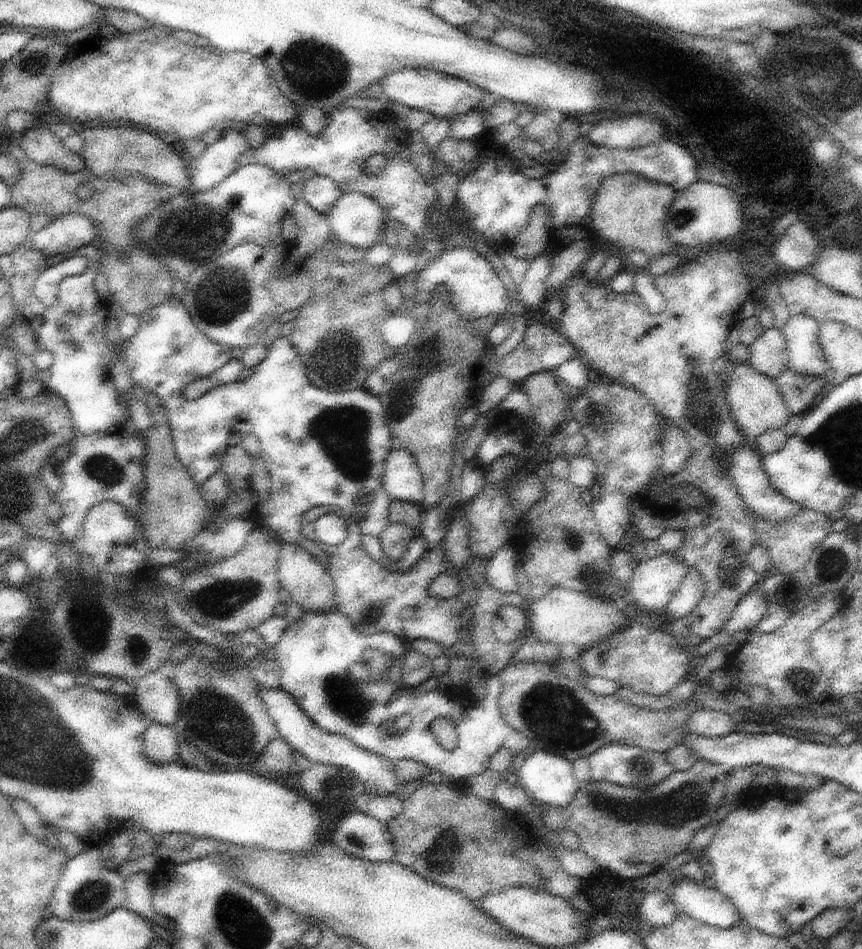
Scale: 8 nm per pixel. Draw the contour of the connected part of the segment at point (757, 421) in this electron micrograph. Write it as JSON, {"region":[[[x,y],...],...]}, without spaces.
{"region":[[[751,361],[732,363],[730,372],[726,375],[727,400],[730,404],[732,416],[746,438],[746,441],[755,443],[764,432],[774,429],[782,429],[788,420],[792,418],[792,412],[788,410],[788,404],[784,402],[780,388],[774,378],[758,372]]]}

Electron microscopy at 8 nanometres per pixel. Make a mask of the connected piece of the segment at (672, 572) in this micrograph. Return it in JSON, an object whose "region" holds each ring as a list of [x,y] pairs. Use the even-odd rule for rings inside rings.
{"region":[[[662,553],[652,559],[643,558],[636,566],[634,576],[630,580],[629,608],[638,606],[646,613],[654,612],[663,615],[674,594],[682,588],[688,570],[690,570],[690,566],[684,562],[684,558],[670,553]]]}

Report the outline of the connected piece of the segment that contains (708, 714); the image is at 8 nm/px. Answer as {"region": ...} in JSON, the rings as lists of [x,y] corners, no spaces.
{"region":[[[696,710],[696,714],[692,714],[690,720],[688,720],[688,726],[692,732],[695,732],[698,736],[712,738],[722,738],[736,732],[736,725],[732,716],[722,710]]]}

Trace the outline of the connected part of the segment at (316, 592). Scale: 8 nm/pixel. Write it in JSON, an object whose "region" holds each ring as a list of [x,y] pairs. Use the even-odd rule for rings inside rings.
{"region":[[[288,544],[280,550],[280,560],[278,560],[278,576],[280,576],[280,586],[288,590],[291,600],[300,604],[305,612],[314,614],[330,614],[334,612],[334,580],[328,574],[327,568],[320,564],[308,550],[304,550],[297,544]]]}

